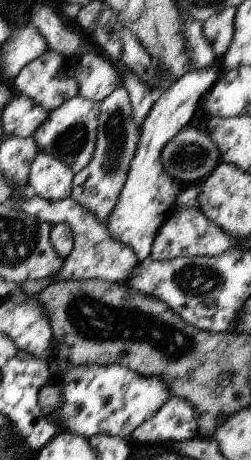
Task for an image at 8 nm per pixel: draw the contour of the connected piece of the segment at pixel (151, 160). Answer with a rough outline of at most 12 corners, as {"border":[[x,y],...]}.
{"border":[[220,59],[161,92],[142,123],[110,238],[150,256],[183,188],[162,151],[193,122]]}

